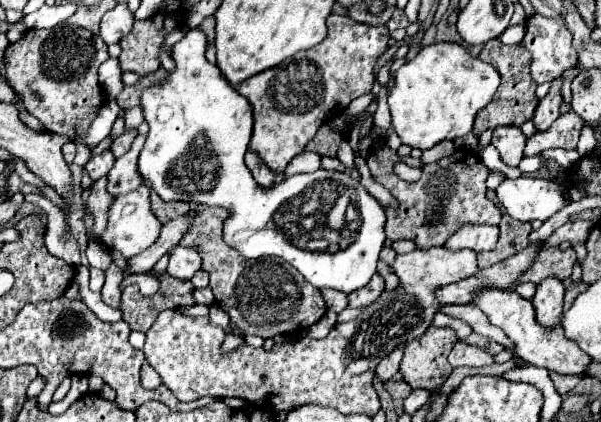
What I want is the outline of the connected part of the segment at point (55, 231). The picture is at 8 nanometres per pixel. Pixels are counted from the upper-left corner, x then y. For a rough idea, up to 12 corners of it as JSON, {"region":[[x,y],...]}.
{"region":[[47,198],[25,200],[47,214],[45,246],[71,266],[81,264],[79,244],[63,212]]}

